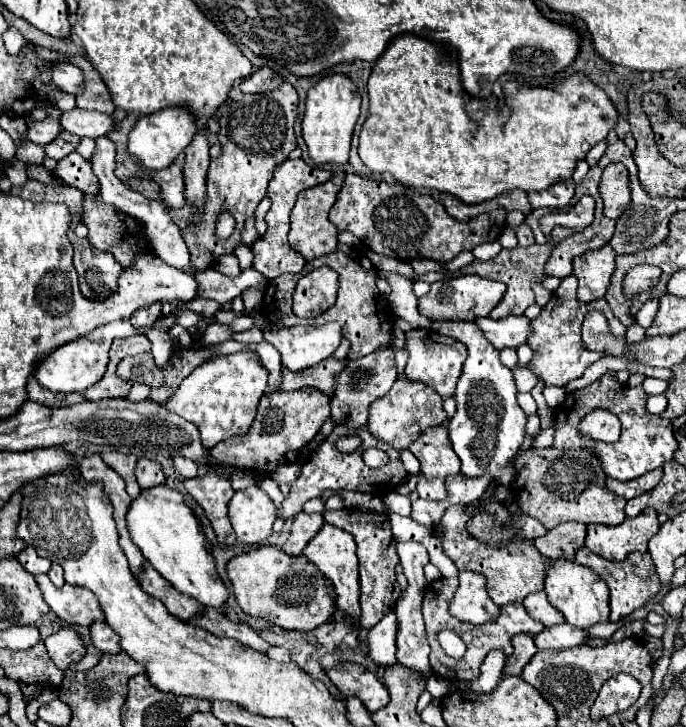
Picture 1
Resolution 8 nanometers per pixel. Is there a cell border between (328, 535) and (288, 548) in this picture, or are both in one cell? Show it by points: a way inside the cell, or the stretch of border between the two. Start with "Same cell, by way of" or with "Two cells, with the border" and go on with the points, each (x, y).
Two cells, with the border (302, 555), (302, 551), (305, 549), (305, 546), (307, 546), (307, 544), (317, 535), (317, 532), (319, 532), (319, 530), (323, 527), (324, 522)

